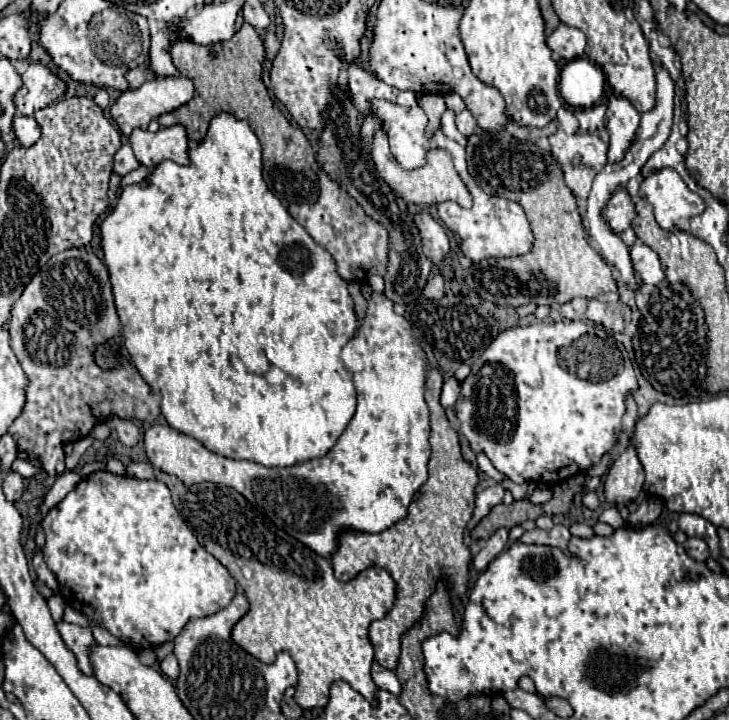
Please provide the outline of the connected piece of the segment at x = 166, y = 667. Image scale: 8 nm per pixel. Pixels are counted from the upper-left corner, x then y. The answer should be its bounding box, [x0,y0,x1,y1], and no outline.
[161,655,179,681]

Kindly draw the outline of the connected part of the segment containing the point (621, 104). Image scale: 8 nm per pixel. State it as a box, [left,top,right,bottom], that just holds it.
[607,95,641,163]

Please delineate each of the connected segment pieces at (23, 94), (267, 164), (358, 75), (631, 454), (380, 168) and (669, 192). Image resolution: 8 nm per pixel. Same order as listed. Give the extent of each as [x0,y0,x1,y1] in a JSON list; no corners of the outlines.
[[15,63,67,115],[157,25,321,203],[347,63,420,115],[605,445,643,505],[371,129,471,207],[639,169,703,231]]

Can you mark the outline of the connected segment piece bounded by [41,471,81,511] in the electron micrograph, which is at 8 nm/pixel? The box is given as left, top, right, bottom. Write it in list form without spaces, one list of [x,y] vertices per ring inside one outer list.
[[[65,471],[65,473],[55,481],[55,485],[51,487],[51,491],[45,495],[45,501],[43,501],[41,511],[49,511],[51,507],[55,507],[79,481],[81,481],[81,477],[79,477],[77,471]]]

